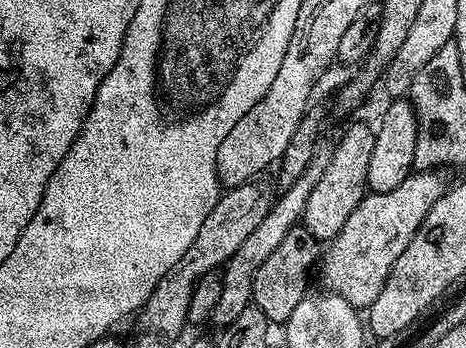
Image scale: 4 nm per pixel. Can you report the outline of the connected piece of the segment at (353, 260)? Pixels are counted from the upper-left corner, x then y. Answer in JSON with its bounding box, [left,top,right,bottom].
[320,171,448,310]

